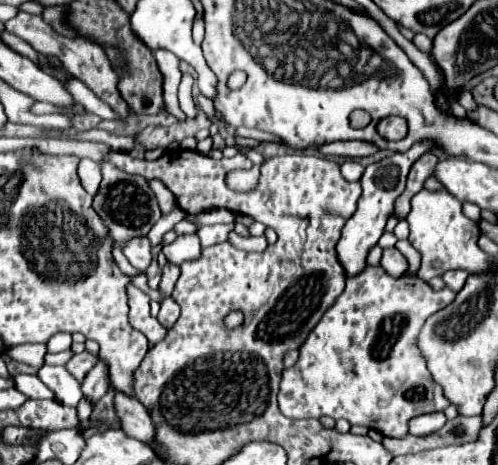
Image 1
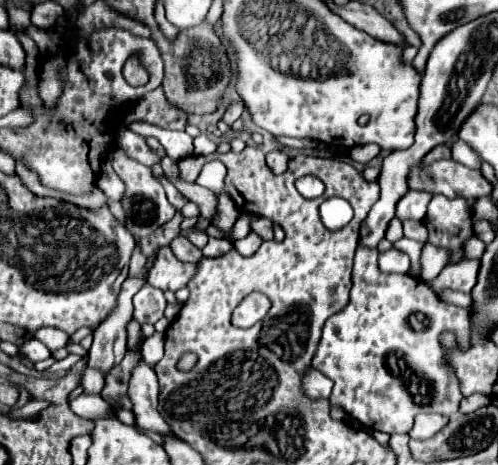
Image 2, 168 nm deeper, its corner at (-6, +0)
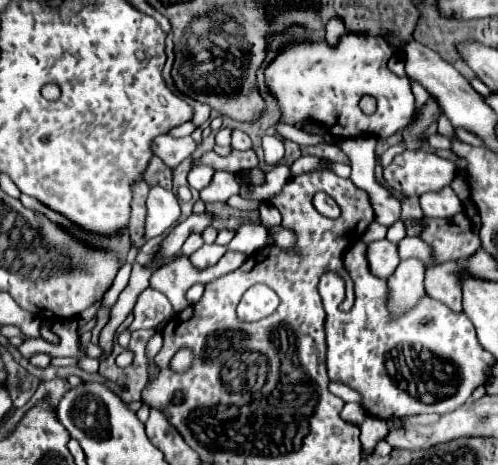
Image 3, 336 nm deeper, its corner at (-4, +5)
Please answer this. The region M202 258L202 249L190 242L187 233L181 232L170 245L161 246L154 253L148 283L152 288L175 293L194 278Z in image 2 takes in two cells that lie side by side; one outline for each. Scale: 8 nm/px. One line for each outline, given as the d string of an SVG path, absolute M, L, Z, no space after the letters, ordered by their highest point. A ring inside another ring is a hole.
M181 232L177 238L170 244L171 251L173 251L174 256L182 262L196 262L199 263L200 259L204 258L202 254L202 249L194 246L190 242L187 233Z
M170 245L159 247L154 253L154 263L148 274L148 283L152 288L163 292L187 287L198 271L198 263L182 262L174 256Z

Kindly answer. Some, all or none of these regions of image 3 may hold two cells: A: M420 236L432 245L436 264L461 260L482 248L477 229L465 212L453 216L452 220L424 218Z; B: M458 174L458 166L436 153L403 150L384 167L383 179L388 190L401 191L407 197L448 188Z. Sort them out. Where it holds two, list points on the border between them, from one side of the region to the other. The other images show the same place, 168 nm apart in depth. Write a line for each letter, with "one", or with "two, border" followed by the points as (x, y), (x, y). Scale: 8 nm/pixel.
A: one
B: one

